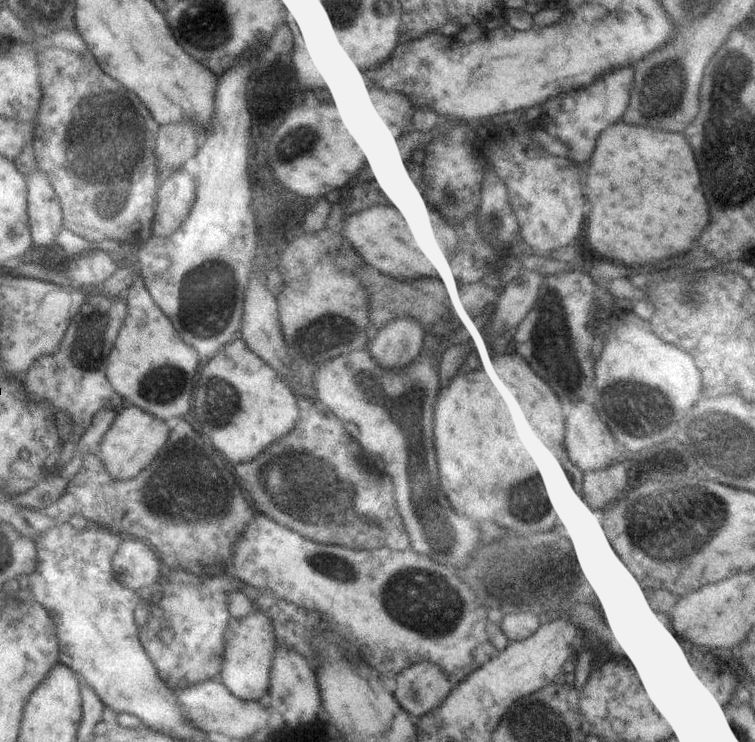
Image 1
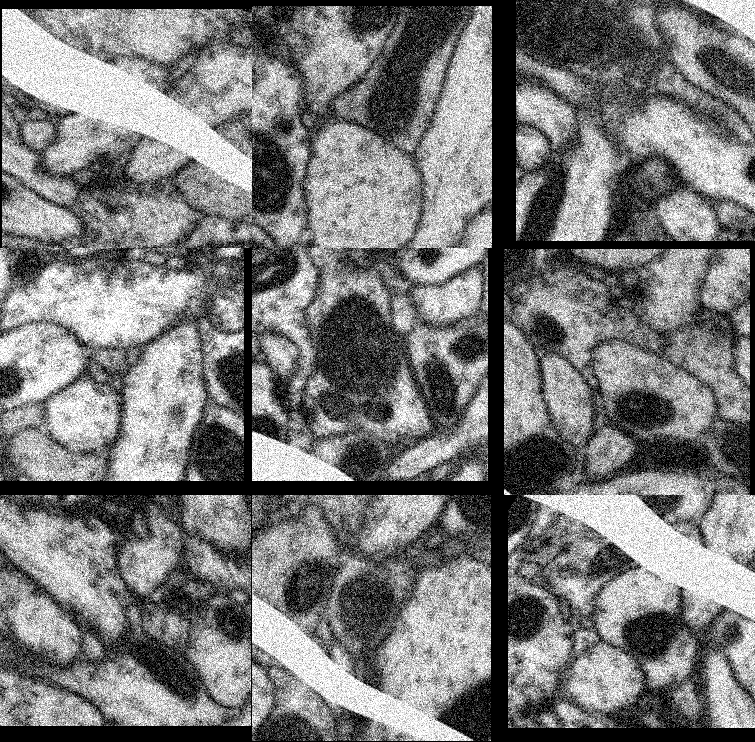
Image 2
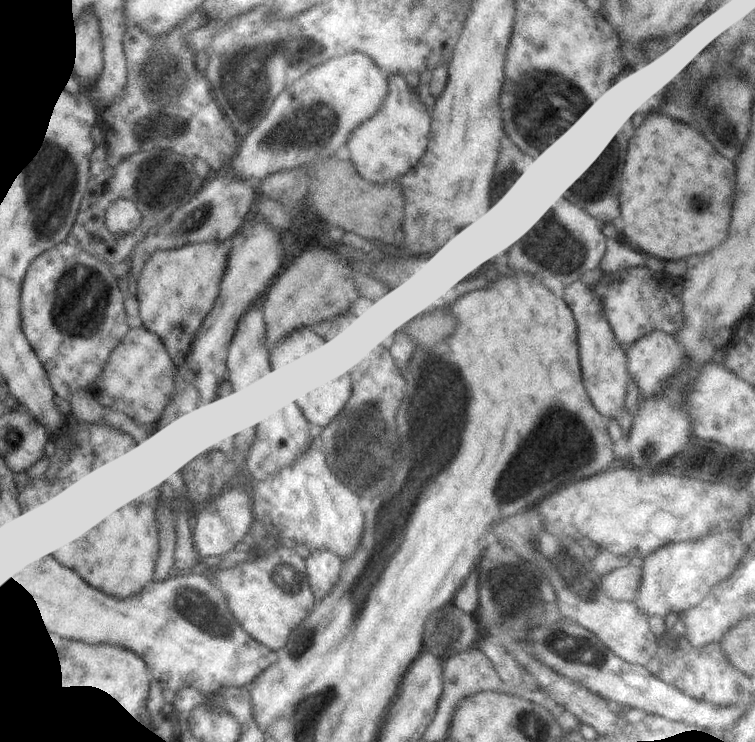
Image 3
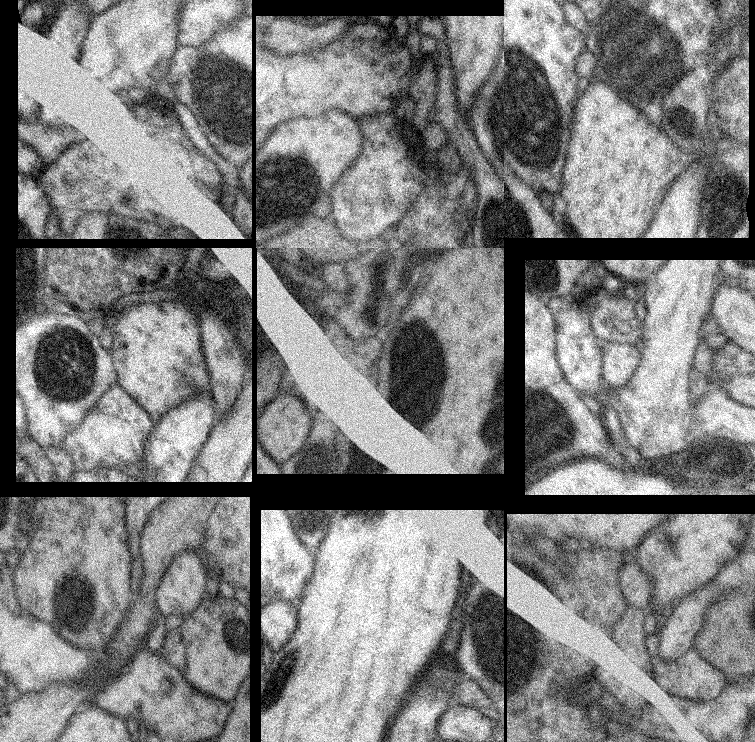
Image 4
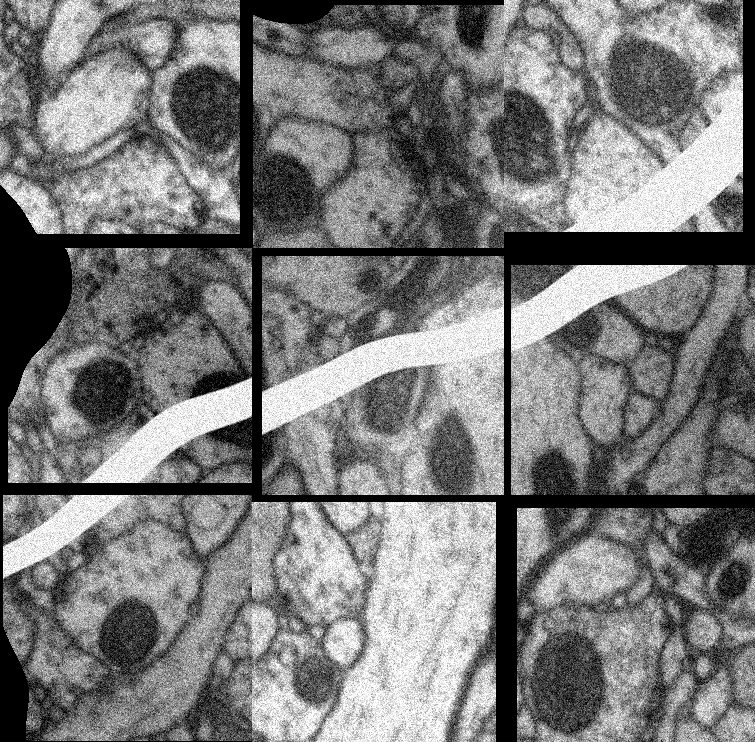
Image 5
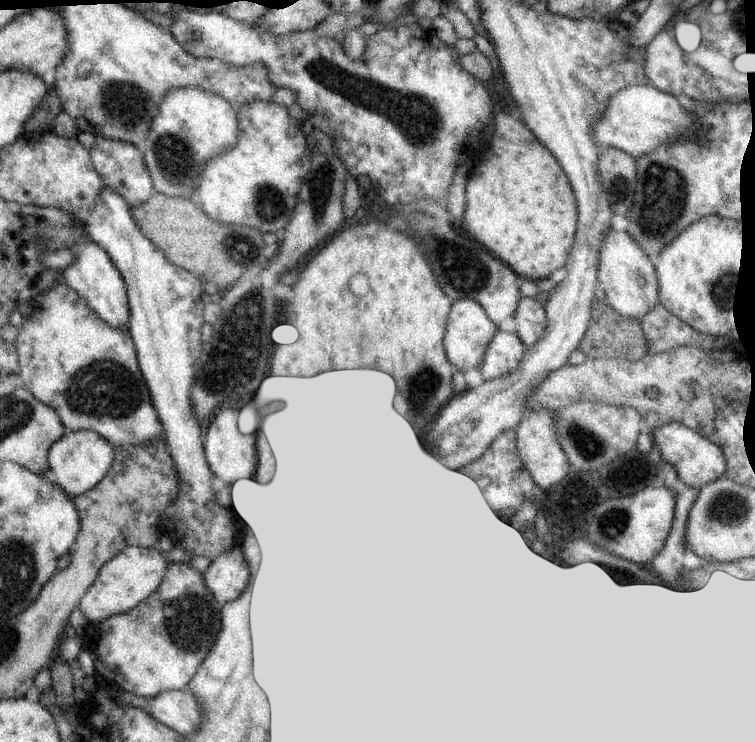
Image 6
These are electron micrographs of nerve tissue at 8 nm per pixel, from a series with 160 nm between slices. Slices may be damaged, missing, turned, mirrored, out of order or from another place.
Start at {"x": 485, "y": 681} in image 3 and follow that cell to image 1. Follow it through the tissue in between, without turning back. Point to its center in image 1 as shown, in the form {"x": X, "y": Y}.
{"x": 420, "y": 688}

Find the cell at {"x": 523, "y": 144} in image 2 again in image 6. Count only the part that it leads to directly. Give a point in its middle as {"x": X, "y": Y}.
{"x": 227, "y": 577}

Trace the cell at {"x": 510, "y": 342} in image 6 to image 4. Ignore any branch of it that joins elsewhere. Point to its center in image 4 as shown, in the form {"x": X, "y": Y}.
{"x": 618, "y": 359}

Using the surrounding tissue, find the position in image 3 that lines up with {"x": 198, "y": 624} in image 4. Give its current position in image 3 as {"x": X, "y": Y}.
{"x": 245, "y": 572}

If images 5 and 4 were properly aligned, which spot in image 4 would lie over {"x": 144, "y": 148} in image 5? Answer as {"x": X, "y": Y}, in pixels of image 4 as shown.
{"x": 160, "y": 115}

